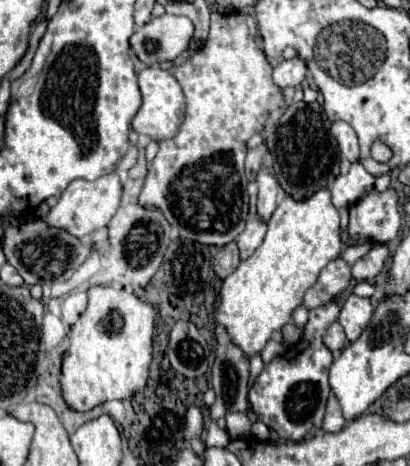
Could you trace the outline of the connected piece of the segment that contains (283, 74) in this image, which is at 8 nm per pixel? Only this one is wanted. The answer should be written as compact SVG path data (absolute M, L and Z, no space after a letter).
M295 57L295 59L289 59L289 61L279 61L273 69L273 83L279 87L279 89L285 89L285 87L299 87L303 83L307 75L307 67L305 63Z

